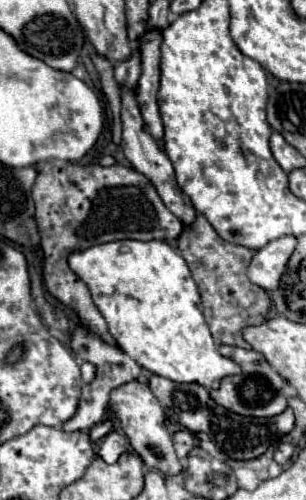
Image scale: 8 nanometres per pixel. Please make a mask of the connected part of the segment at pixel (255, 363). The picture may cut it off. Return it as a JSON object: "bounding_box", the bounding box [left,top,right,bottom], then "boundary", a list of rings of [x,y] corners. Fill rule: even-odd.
{"bounding_box":[210,346,288,416],"boundary":[[[220,346],[218,352],[230,360],[234,360],[242,372],[234,374],[230,378],[224,378],[220,382],[218,390],[212,390],[210,396],[214,398],[214,402],[218,402],[222,408],[242,414],[242,416],[276,416],[280,412],[286,410],[288,400],[282,392],[284,380],[280,378],[280,374],[266,362],[266,358],[254,350],[244,350],[244,348],[236,348],[236,346]]]}

